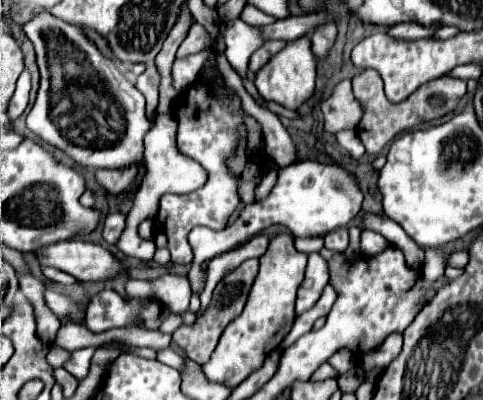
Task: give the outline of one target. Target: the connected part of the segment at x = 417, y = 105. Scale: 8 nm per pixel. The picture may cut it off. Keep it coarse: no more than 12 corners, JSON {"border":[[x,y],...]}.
{"border":[[373,69],[353,79],[365,105],[359,137],[379,155],[399,133],[455,111],[461,79],[439,77],[403,103]]}

